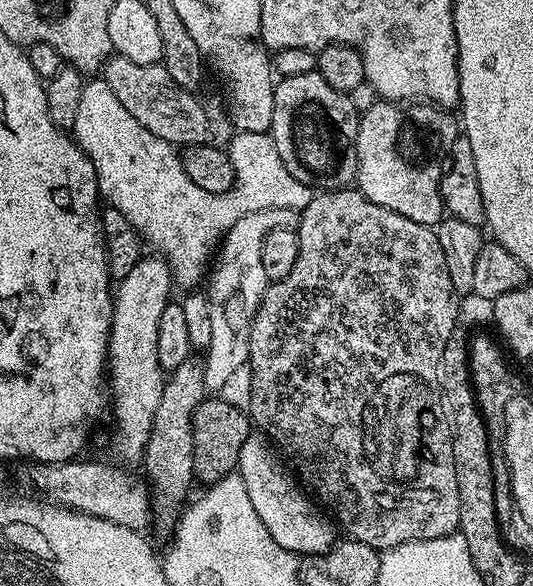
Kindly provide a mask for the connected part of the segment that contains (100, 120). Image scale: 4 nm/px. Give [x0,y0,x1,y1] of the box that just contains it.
[71,80,314,287]

